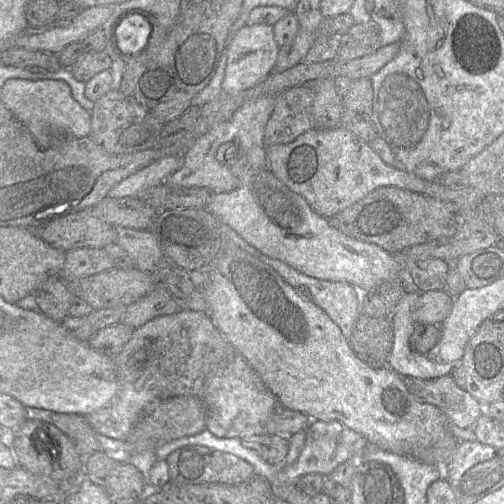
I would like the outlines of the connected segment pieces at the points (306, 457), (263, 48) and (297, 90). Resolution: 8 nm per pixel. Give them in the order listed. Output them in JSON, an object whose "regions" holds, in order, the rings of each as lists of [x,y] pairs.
{"regions":[[[[312,421],[306,429],[303,449],[295,462],[281,465],[277,474],[280,484],[295,484],[295,481],[309,473],[328,476],[337,466],[354,459],[360,451],[369,445],[361,434],[351,430],[340,421]]],[[[267,24],[245,25],[233,37],[227,55],[222,92],[237,94],[264,81],[275,68],[280,47],[273,34],[273,26]]],[[[306,86],[290,88],[275,98],[273,111],[264,130],[265,148],[291,143],[314,128],[313,88]]]]}

